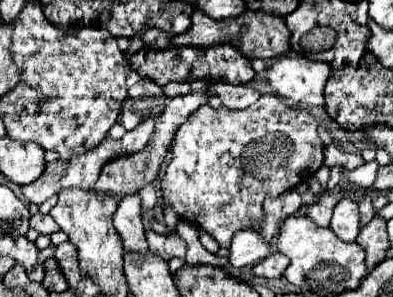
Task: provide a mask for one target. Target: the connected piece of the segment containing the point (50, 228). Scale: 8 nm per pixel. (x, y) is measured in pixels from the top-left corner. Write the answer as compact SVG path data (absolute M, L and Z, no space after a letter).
M43 213L31 215L31 227L37 229L39 233L45 233L45 235L51 235L51 233L59 231L59 227L55 225L55 221L49 215L43 215Z

